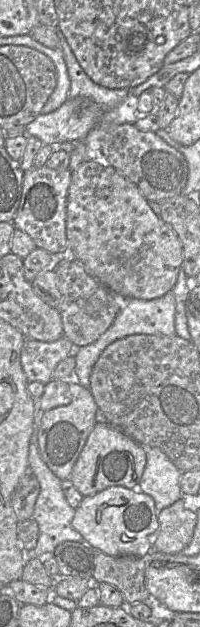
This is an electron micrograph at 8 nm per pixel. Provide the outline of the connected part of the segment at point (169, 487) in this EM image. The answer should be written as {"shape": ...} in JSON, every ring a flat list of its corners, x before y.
{"shape":[[143,446,146,465,138,489,151,496,159,512,182,498,182,472,159,448]]}

